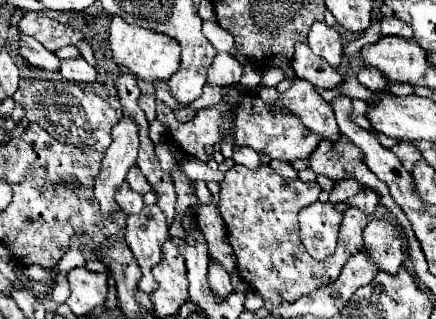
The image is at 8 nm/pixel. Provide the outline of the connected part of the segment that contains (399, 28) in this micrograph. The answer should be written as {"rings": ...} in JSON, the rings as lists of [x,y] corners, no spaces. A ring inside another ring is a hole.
{"rings":[[[392,16],[392,18],[382,18],[380,28],[382,28],[382,30],[380,30],[382,36],[400,36],[400,38],[406,38],[406,40],[412,38],[410,26],[402,24],[396,16]]]}

